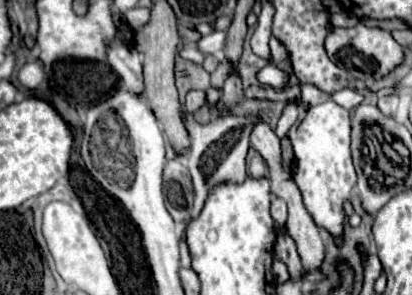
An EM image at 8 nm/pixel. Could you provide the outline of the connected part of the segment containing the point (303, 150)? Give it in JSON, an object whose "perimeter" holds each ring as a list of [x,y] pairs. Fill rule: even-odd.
{"perimeter":[[[335,101],[319,103],[317,107],[309,107],[301,113],[297,123],[289,129],[287,137],[291,139],[295,151],[295,169],[293,177],[297,187],[301,189],[303,203],[311,213],[317,227],[327,229],[341,243],[343,231],[343,201],[349,199],[351,189],[357,183],[357,173],[351,163],[351,129],[349,129],[349,111],[337,105]]]}

